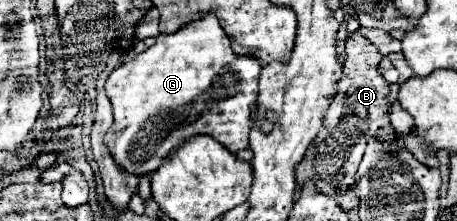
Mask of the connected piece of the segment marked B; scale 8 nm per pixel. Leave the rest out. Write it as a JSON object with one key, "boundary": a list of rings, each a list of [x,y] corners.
{"boundary":[[[354,32],[346,40],[346,62],[342,66],[338,92],[330,102],[316,140],[310,144],[302,162],[296,166],[298,188],[302,188],[306,182],[312,182],[316,184],[318,192],[336,196],[338,190],[348,190],[356,184],[354,174],[358,172],[358,164],[370,138],[394,144],[396,132],[388,116],[388,110],[392,106],[392,102],[388,100],[390,84],[378,72],[380,60],[382,54],[378,52],[378,48],[360,32]]]}

